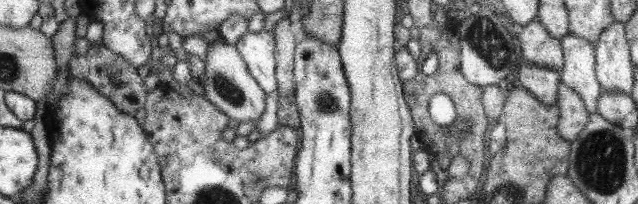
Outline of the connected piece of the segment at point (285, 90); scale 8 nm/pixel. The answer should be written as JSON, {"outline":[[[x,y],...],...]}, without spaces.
{"outline":[[[290,19],[277,21],[272,33],[277,45],[274,56],[277,61],[279,96],[294,95],[294,55],[298,43],[295,41],[295,35],[291,33]]]}

